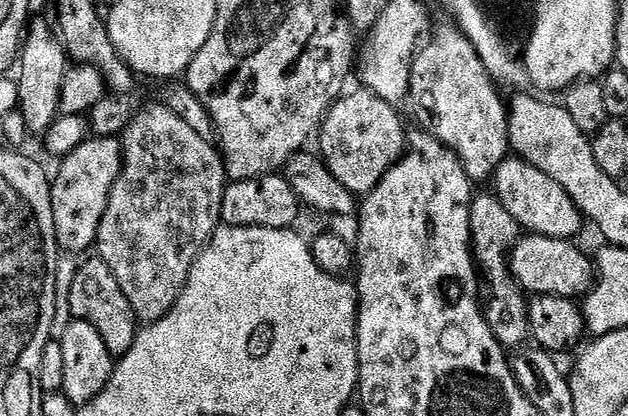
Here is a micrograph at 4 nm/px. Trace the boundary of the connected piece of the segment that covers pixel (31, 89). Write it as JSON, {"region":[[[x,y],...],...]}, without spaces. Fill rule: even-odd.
{"region":[[[43,19],[30,20],[21,40],[21,50],[17,56],[17,82],[19,84],[18,114],[23,115],[23,123],[33,134],[42,136],[55,124],[61,112],[59,98],[61,85],[67,76],[69,56],[56,32]]]}

